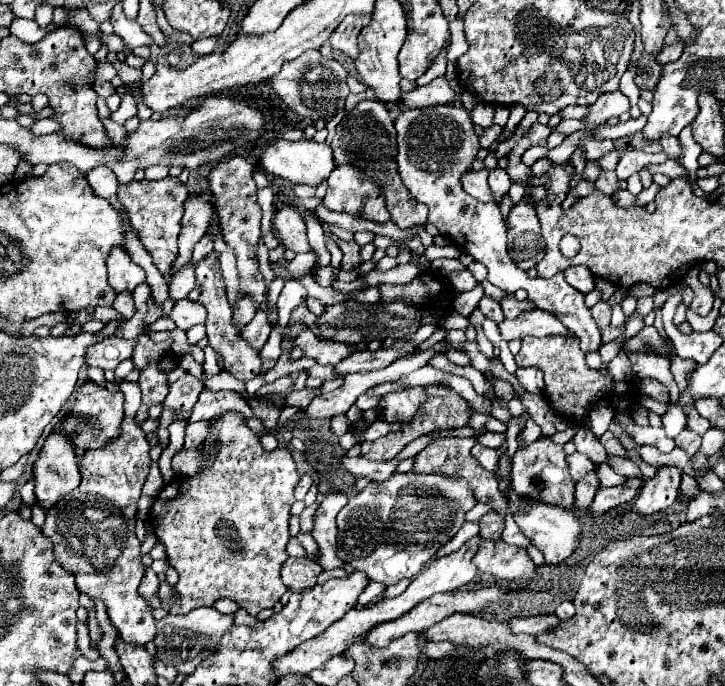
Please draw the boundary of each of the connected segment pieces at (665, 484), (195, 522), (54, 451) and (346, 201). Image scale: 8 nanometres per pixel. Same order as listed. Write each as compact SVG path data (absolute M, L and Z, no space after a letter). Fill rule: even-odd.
M665 467L659 469L659 473L653 479L647 479L643 483L639 497L635 501L635 507L641 517L661 513L677 499L681 473L683 471L677 467Z
M237 411L225 413L225 417L213 425L207 441L211 441L211 437L223 441L215 465L207 469L207 473L199 473L199 477L183 477L183 481L175 479L165 485L149 513L153 533L165 545L169 565L179 573L179 581L173 587L177 603L169 613L179 615L197 607L211 607L217 599L227 597L255 617L261 609L273 607L287 591L281 583L281 565L289 557L285 551L289 541L289 509L295 503L293 491L299 483L299 473L291 451L283 447L267 453L259 437L243 423L243 415Z
M53 431L35 461L35 497L41 509L51 509L57 501L81 483L75 449L67 435Z
M339 165L329 177L323 205L331 211L345 211L349 215L363 213L371 221L389 221L381 187L371 181L361 169L353 165Z

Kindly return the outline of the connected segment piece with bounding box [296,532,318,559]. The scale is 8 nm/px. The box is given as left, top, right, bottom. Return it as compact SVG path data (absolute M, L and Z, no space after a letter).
M299 532L296 536L298 540L300 541L301 545L305 549L307 553L307 557L309 559L312 559L314 554L318 552L318 545L316 541L313 539L311 534L303 534Z

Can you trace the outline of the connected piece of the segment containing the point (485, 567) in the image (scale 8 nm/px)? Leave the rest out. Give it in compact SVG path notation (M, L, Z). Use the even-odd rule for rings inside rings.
M483 541L479 553L473 557L479 571L493 575L499 581L531 579L535 575L535 563L525 547L507 545L505 541Z

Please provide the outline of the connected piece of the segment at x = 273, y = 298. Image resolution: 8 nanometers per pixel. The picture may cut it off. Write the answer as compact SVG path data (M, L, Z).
M276 277L274 281L271 283L268 292L268 301L269 301L269 309L273 309L276 307L278 297L284 287L284 280L281 277Z

